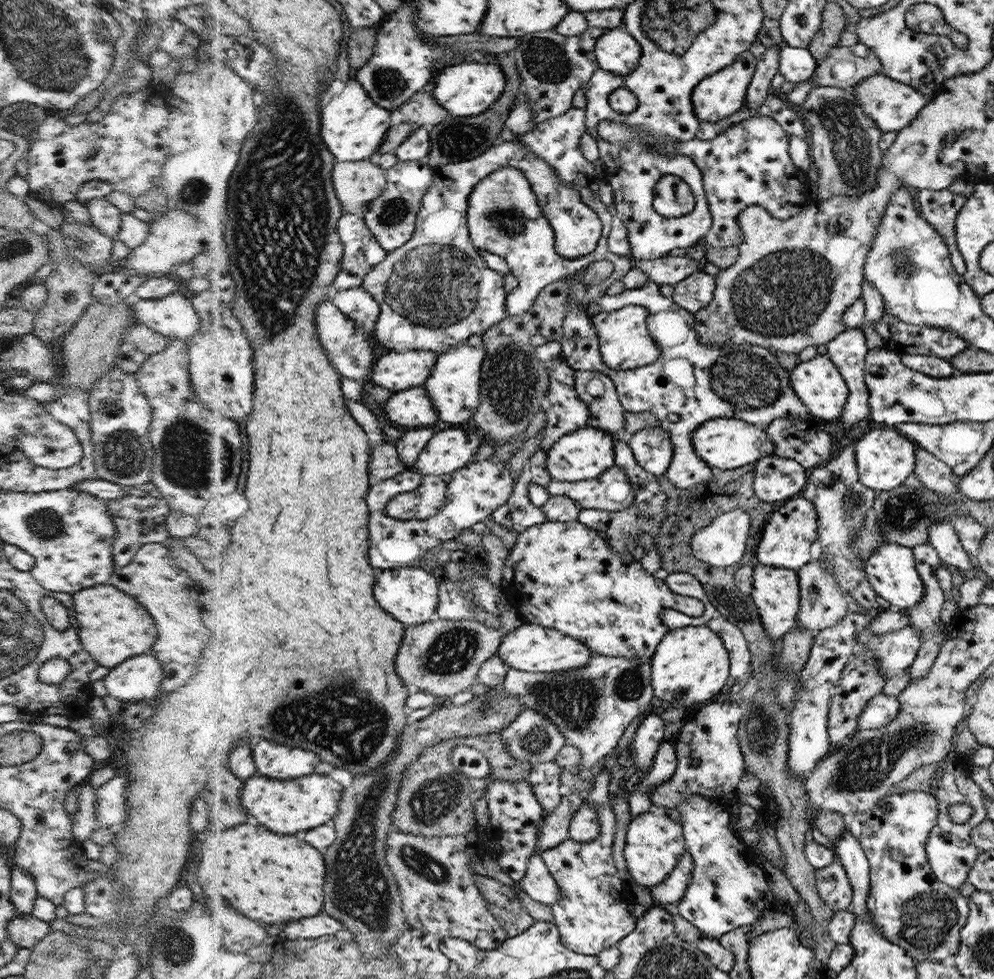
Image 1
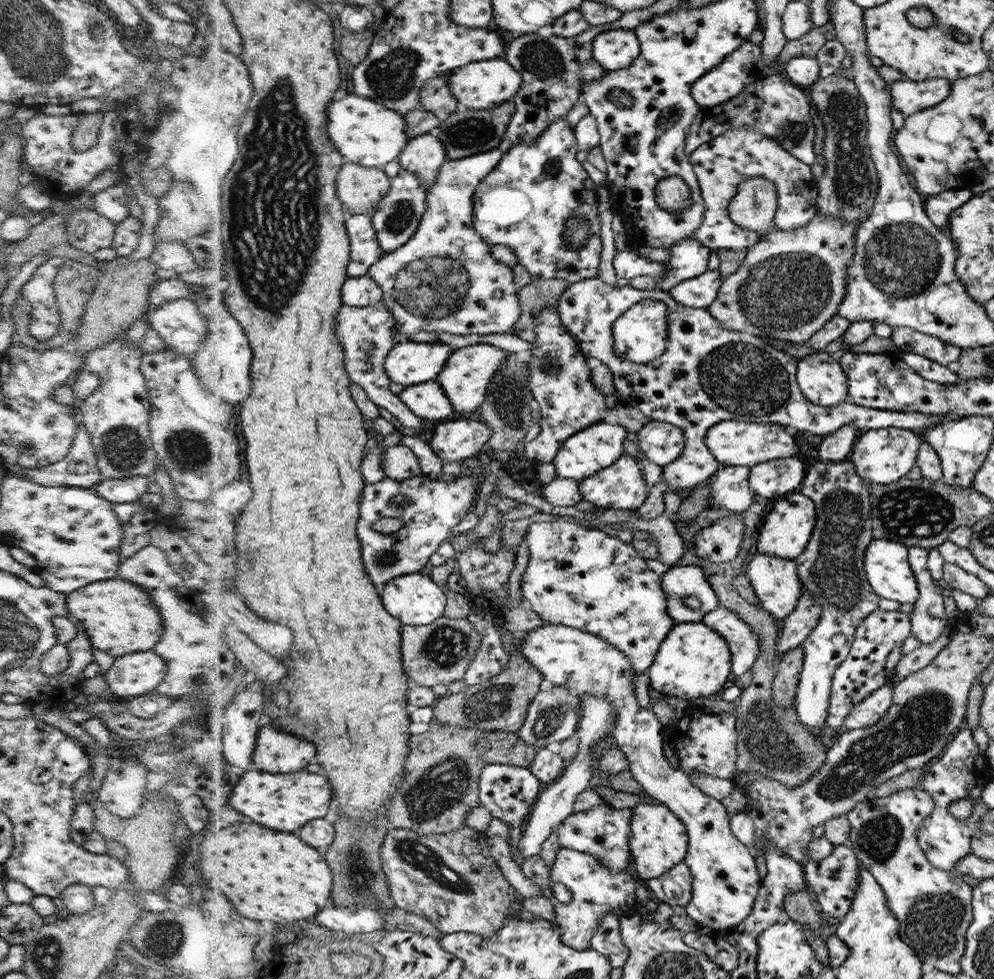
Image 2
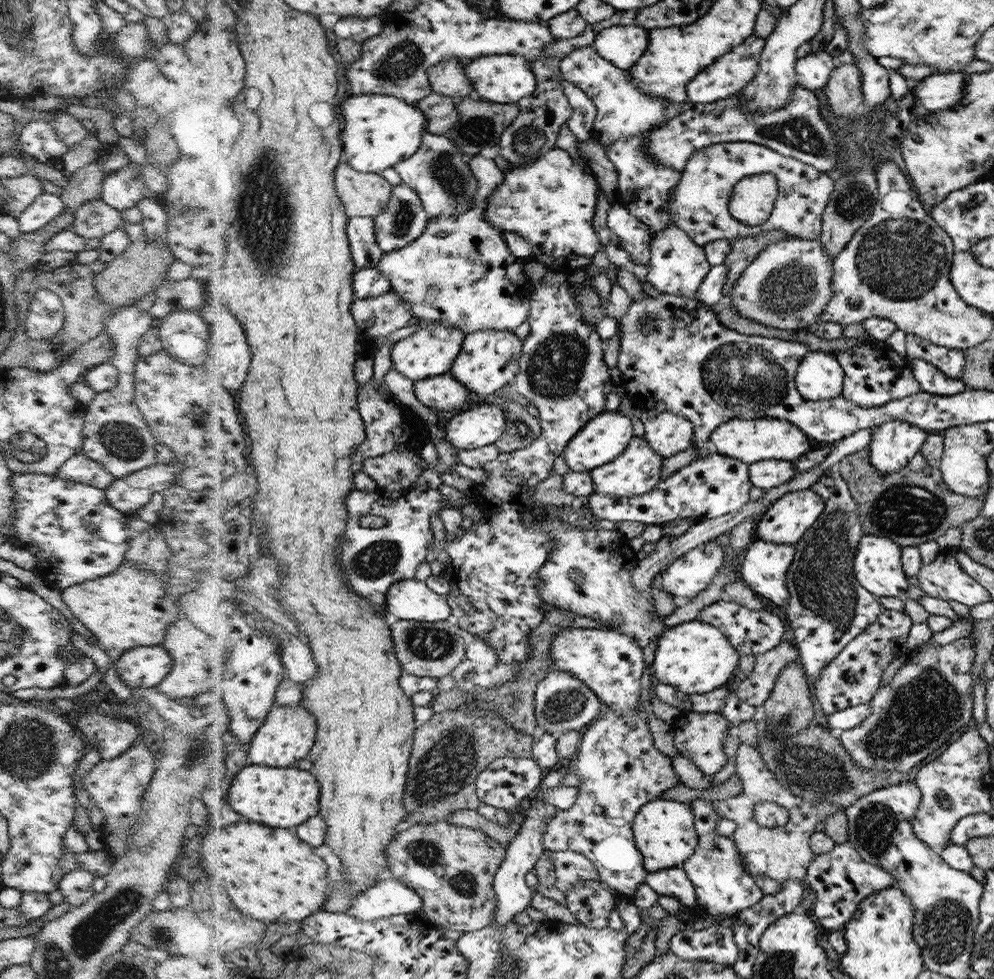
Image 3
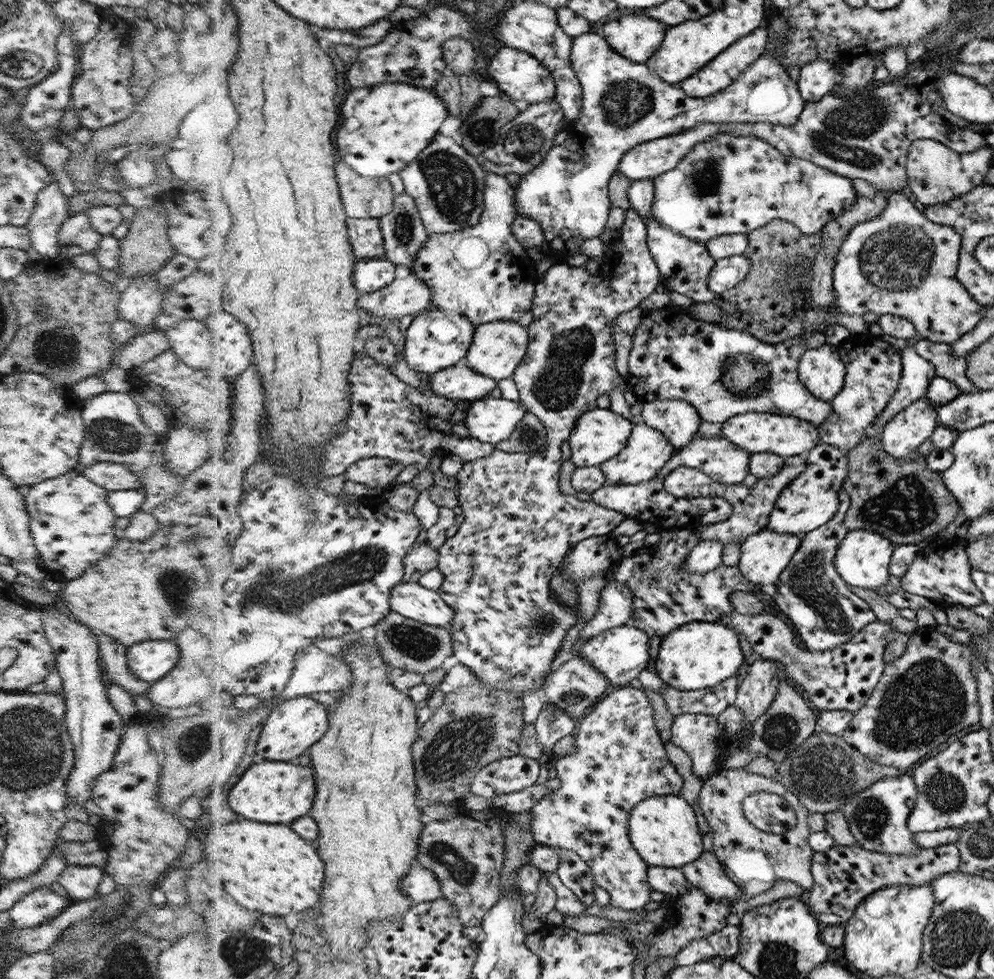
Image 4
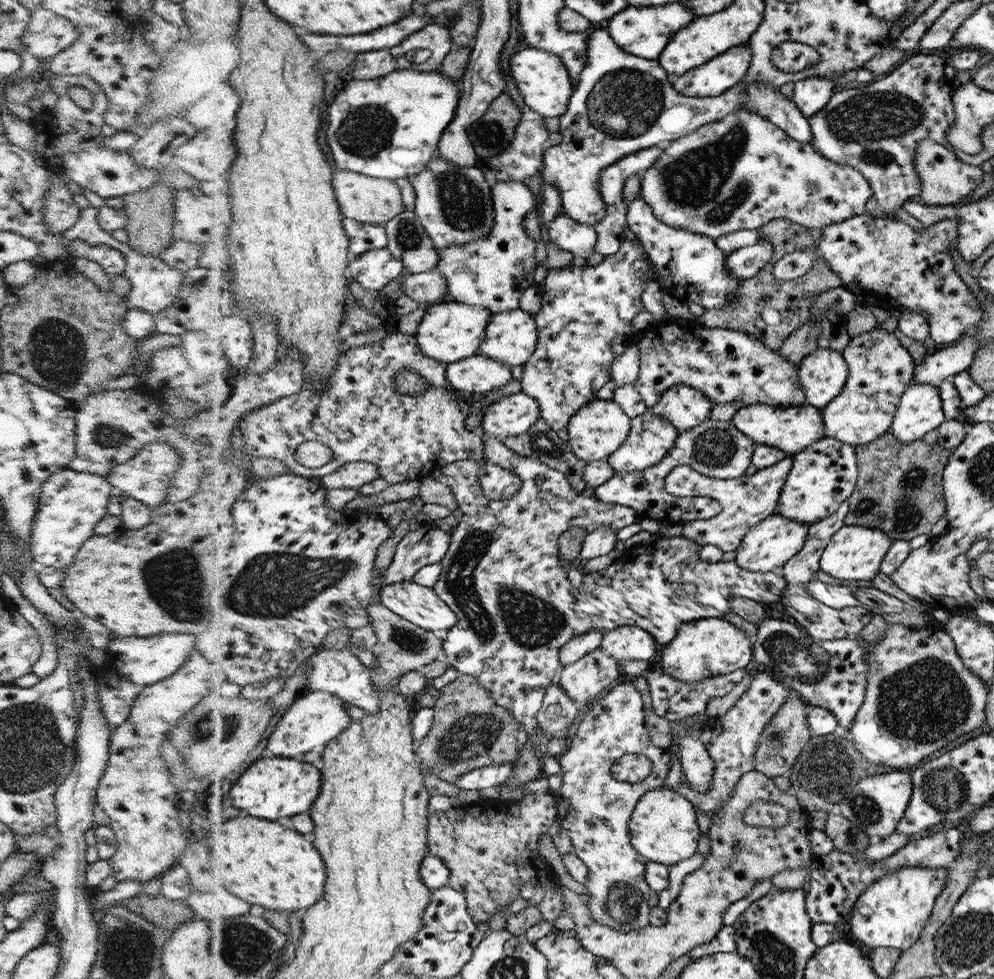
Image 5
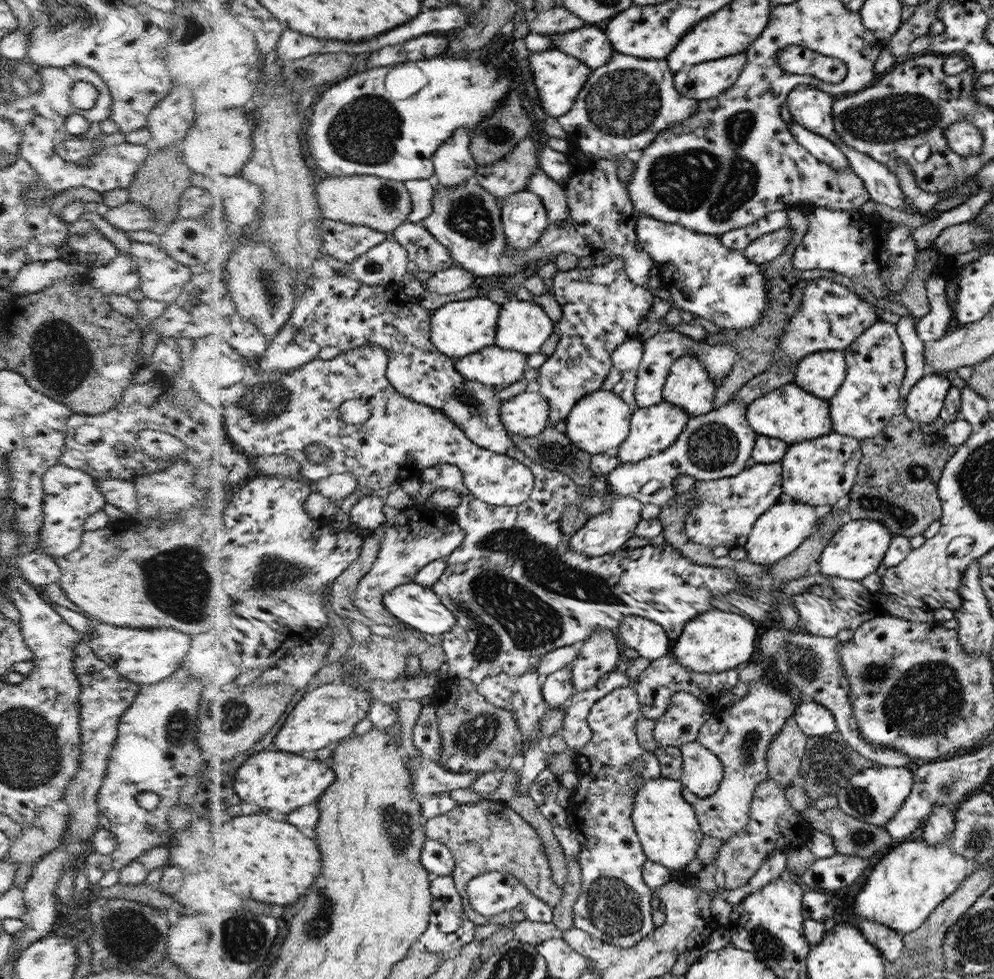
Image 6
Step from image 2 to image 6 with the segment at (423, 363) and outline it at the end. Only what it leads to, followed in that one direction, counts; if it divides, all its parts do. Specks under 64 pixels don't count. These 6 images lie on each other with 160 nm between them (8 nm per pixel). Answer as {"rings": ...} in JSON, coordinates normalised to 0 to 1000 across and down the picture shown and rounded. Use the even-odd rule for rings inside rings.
{"rings":[[[484,300],[445,312],[435,322],[435,347],[443,360],[462,368],[498,351],[504,312]]]}

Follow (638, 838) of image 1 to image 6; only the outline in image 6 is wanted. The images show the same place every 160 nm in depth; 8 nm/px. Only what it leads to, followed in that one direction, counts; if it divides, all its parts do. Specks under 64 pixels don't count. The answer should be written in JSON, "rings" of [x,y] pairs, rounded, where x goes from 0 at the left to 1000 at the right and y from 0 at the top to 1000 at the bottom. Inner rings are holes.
{"rings":[[[666,793],[648,799],[644,804],[644,815],[640,816],[639,851],[647,868],[652,873],[652,878],[665,883],[676,891],[686,890],[686,887],[700,876],[700,868],[706,858],[706,850],[700,835],[698,824],[687,812],[690,807],[684,798],[668,795]]]}

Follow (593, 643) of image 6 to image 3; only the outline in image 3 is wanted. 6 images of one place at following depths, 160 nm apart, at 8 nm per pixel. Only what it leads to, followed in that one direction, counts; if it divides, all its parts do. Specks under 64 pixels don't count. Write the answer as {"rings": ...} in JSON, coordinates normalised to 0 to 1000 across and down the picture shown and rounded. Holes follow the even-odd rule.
{"rings":[[[553,684],[541,698],[538,712],[538,732],[540,747],[562,752],[568,748],[586,747],[604,731],[609,720],[604,711],[590,701],[584,694],[577,693],[566,684]]]}

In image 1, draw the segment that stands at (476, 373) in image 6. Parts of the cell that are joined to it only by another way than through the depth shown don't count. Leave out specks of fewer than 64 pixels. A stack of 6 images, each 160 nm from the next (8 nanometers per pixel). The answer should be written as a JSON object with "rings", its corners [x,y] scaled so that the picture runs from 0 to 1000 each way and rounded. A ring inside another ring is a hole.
{"rings":[[[428,394],[397,400],[385,419],[384,428],[400,433],[407,440],[444,433],[441,418]]]}

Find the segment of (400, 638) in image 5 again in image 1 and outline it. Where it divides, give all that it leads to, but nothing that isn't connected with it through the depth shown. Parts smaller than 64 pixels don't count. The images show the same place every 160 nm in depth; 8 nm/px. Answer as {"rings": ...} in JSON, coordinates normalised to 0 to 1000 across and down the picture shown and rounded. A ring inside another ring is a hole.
{"rings":[[[441,634],[409,641],[399,680],[408,700],[419,707],[460,715],[463,708],[480,698],[480,688],[505,658],[502,644],[475,634]]]}

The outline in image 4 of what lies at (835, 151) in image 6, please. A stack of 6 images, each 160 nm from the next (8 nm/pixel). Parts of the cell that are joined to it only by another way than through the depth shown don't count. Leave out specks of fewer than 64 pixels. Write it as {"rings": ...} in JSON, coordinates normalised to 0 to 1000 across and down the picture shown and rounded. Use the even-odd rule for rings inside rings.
{"rings":[[[592,33],[577,39],[577,45],[574,47],[574,69],[577,70],[579,79],[581,80],[586,89],[586,115],[579,124],[575,124],[573,128],[569,127],[569,135],[571,136],[571,144],[568,147],[559,149],[556,151],[548,161],[548,164],[541,170],[541,172],[534,174],[533,177],[524,179],[523,186],[519,189],[518,198],[518,211],[521,213],[521,218],[529,222],[529,224],[535,224],[541,227],[543,234],[546,237],[547,245],[544,253],[549,259],[550,264],[553,265],[555,271],[563,271],[565,268],[569,269],[572,261],[580,259],[582,257],[582,251],[587,245],[591,243],[600,243],[608,237],[610,228],[612,227],[612,221],[614,215],[617,212],[614,203],[614,181],[618,178],[619,174],[623,172],[624,165],[627,163],[627,158],[638,152],[638,149],[648,147],[648,145],[654,145],[660,143],[660,141],[668,141],[676,139],[675,137],[682,137],[686,133],[698,131],[703,125],[708,127],[734,127],[734,126],[772,126],[777,129],[799,129],[801,125],[805,123],[805,118],[810,111],[811,104],[804,93],[804,86],[797,83],[790,67],[786,64],[784,59],[788,59],[786,49],[792,41],[789,38],[783,38],[776,49],[770,52],[767,57],[763,58],[748,74],[747,76],[736,86],[734,89],[728,90],[721,96],[709,99],[709,100],[698,100],[689,96],[683,88],[676,88],[664,81],[660,77],[655,68],[642,63],[636,63],[635,60],[628,59],[623,55],[620,55],[615,47],[612,47],[611,40],[606,35]]]}

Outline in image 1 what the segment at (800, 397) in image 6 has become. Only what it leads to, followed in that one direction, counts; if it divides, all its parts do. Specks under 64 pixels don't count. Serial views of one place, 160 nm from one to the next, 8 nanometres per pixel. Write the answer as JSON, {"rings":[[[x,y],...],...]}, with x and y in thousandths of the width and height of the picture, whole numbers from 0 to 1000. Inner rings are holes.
{"rings":[[[719,427],[707,431],[695,445],[699,463],[717,480],[738,480],[744,476],[759,474],[766,468],[778,464],[780,454],[773,447],[772,440],[741,427]]]}

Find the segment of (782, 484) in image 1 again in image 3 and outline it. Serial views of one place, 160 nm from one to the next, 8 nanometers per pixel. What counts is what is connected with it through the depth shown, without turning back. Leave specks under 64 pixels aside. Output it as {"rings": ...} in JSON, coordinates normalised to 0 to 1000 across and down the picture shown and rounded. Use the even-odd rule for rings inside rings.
{"rings":[[[769,470],[754,474],[754,489],[757,496],[767,501],[782,498],[801,487],[797,471]]]}

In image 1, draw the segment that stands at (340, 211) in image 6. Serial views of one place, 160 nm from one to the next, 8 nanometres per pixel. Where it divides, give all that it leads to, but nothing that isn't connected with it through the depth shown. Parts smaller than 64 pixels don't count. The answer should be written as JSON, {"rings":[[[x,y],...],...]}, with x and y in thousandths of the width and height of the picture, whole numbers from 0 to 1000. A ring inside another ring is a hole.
{"rings":[[[375,163],[339,166],[335,182],[348,219],[367,222],[372,217],[373,206],[390,192],[389,175]]]}

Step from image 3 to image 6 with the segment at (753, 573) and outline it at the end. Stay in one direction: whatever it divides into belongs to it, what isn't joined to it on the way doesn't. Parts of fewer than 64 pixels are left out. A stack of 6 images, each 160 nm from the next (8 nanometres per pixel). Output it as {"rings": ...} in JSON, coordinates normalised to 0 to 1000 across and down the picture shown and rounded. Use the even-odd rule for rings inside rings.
{"rings":[[[806,513],[783,514],[776,517],[759,534],[753,552],[747,560],[753,564],[753,572],[762,577],[779,577],[793,567],[797,567],[823,538],[825,522],[814,515]]]}

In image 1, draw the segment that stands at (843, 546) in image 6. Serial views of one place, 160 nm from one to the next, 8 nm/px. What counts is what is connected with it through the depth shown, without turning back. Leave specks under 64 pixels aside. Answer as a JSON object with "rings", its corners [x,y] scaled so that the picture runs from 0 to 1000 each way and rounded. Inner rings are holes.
{"rings":[[[889,554],[881,565],[875,567],[869,578],[880,607],[893,614],[898,621],[915,623],[930,611],[930,596],[922,582],[916,559]]]}

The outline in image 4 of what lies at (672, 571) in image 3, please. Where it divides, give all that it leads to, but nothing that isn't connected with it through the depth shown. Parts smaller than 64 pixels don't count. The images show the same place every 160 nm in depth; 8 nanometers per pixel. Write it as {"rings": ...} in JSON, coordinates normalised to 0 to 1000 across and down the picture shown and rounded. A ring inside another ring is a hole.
{"rings":[[[703,552],[692,566],[686,581],[694,587],[710,586],[726,578],[727,556],[721,552]]]}

